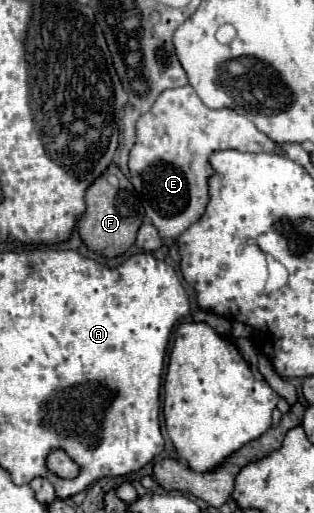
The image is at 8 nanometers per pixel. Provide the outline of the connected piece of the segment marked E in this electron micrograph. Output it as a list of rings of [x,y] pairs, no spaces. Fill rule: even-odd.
[[[183,85],[177,89],[167,89],[159,95],[155,105],[137,121],[137,141],[129,153],[129,171],[131,183],[143,201],[145,217],[157,227],[165,245],[173,245],[177,237],[189,229],[203,213],[209,203],[209,177],[213,175],[213,167],[209,163],[209,155],[219,149],[237,149],[237,151],[265,151],[265,153],[283,153],[279,143],[261,133],[247,117],[231,111],[231,109],[209,109],[197,97],[191,85]]]

